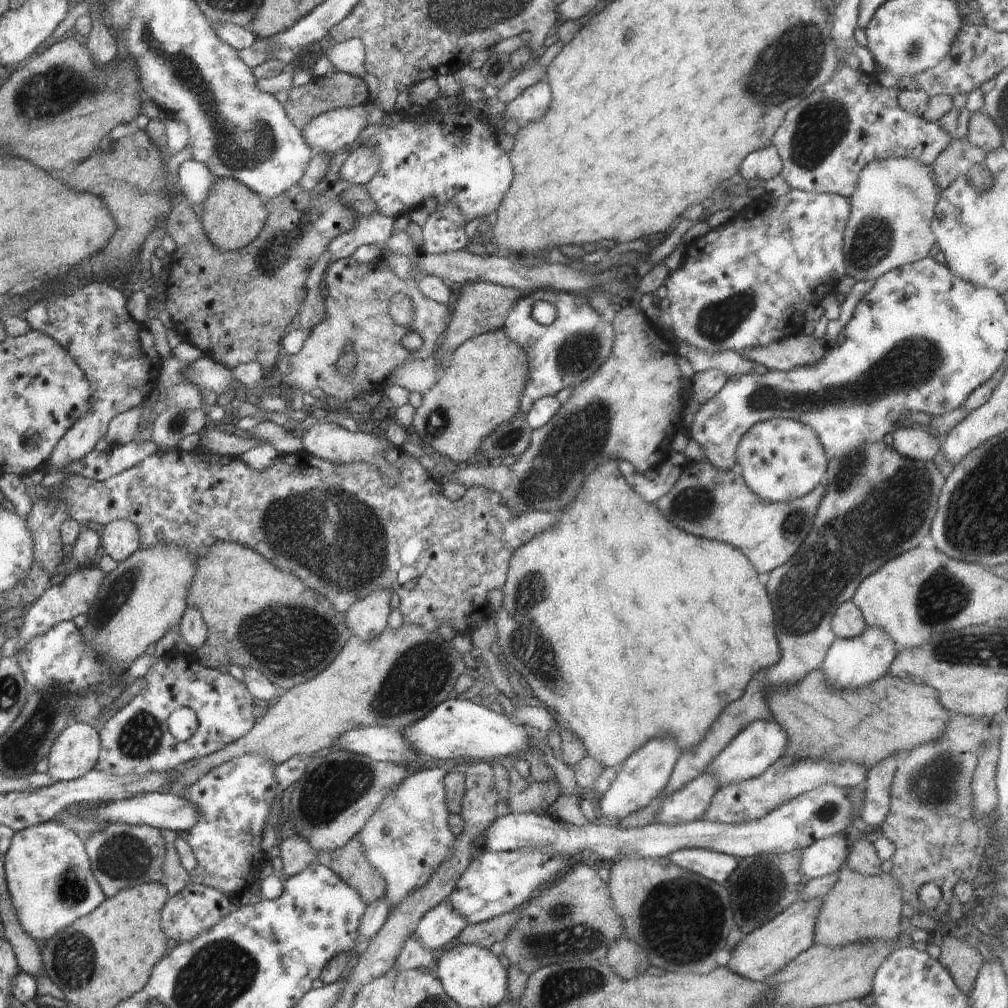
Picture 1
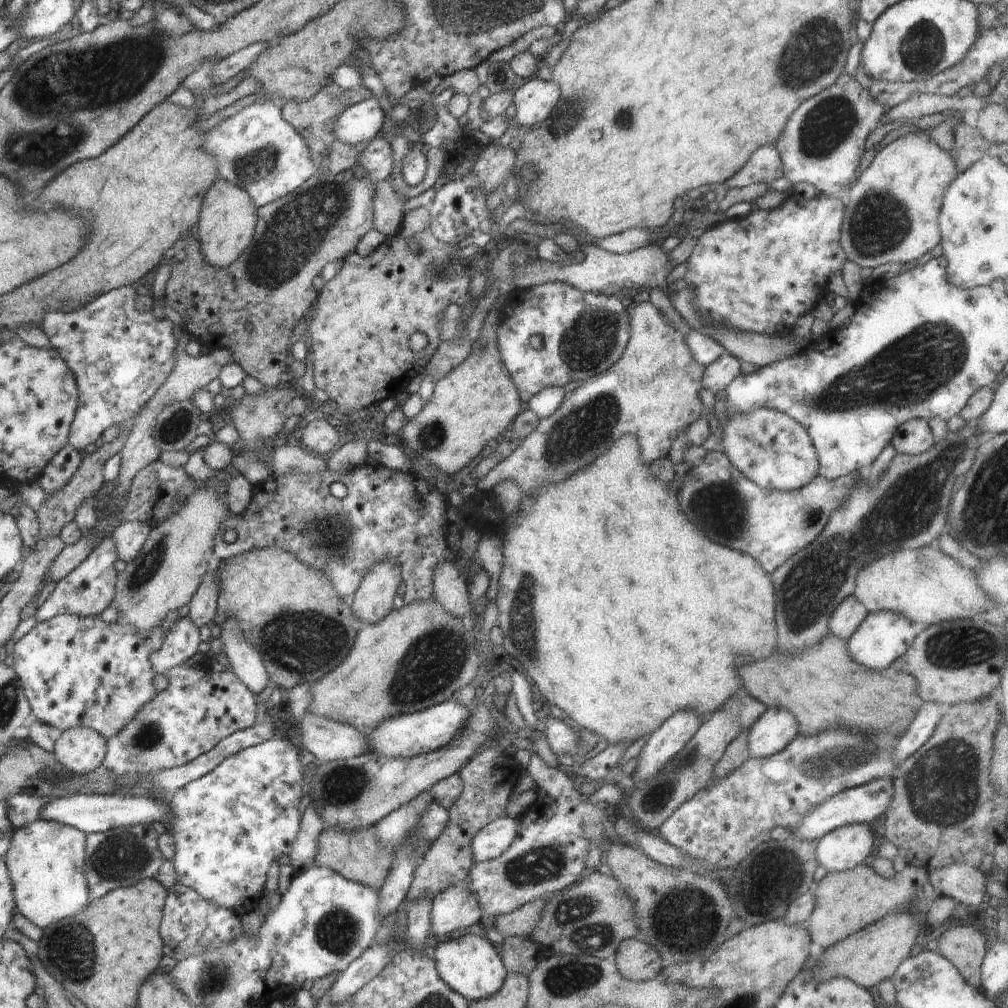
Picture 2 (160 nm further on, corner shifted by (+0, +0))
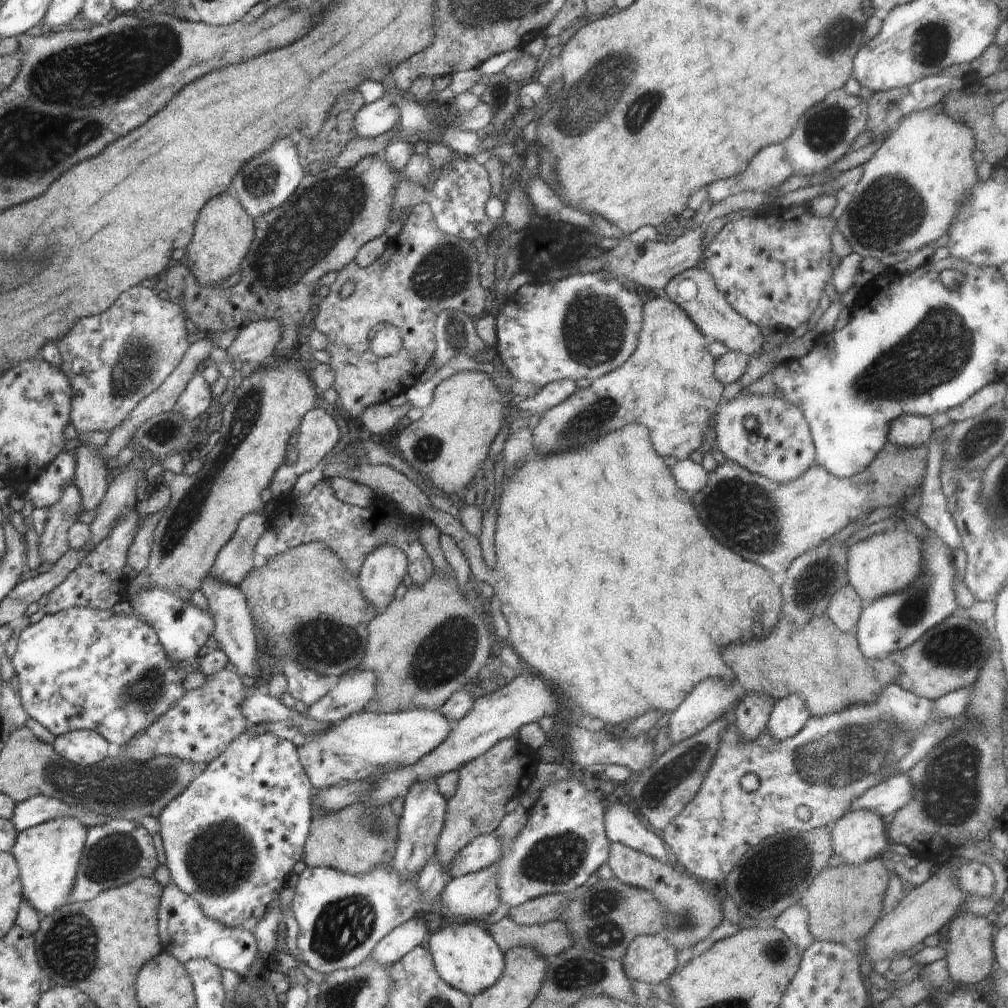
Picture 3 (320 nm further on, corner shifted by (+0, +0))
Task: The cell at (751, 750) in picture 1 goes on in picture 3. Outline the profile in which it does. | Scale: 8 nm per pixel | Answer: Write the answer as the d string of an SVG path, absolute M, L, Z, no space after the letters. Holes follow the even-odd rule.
M790 695L775 702L766 732L776 740L784 740L800 732L812 717L808 705L800 695Z

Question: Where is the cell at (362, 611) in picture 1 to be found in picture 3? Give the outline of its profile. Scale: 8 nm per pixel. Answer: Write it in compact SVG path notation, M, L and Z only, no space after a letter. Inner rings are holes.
M381 544L366 555L357 572L365 599L378 611L394 599L394 592L407 573L407 556L393 544Z

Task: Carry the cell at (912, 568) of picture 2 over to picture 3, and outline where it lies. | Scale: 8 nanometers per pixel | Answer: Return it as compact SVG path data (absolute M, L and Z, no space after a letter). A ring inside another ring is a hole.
M906 527L892 528L872 536L867 536L863 541L853 544L847 552L847 582L856 589L856 594L864 604L876 600L882 595L899 591L910 584L921 569L921 540L913 535Z

